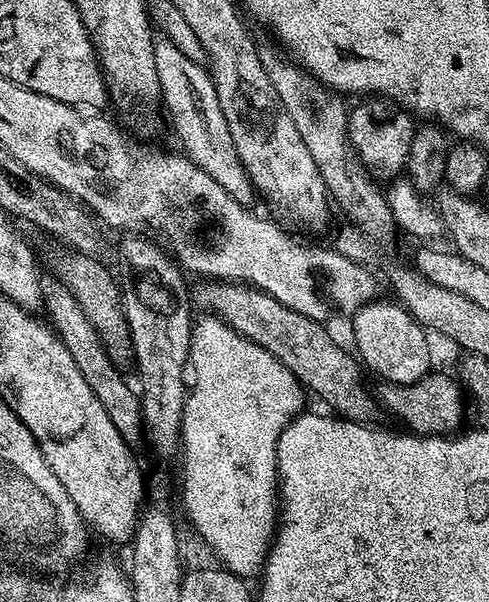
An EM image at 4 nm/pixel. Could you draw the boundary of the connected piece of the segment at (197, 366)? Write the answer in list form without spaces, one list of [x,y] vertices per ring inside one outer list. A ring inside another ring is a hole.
[[[205,314],[200,317],[193,325],[193,337],[189,343],[189,363],[191,369],[191,387],[188,389],[185,398],[185,409],[183,410],[183,422],[181,423],[181,442],[180,447],[185,452],[185,512],[189,515],[189,520],[193,523],[195,531],[201,535],[201,540],[218,556],[220,563],[229,571],[234,572],[242,578],[249,578],[253,571],[264,565],[265,557],[271,551],[271,545],[275,535],[275,525],[279,520],[279,485],[277,482],[277,439],[283,434],[283,430],[289,421],[302,415],[305,404],[306,393],[303,391],[301,384],[263,346],[243,338],[235,330],[228,328],[221,320],[212,314]]]

